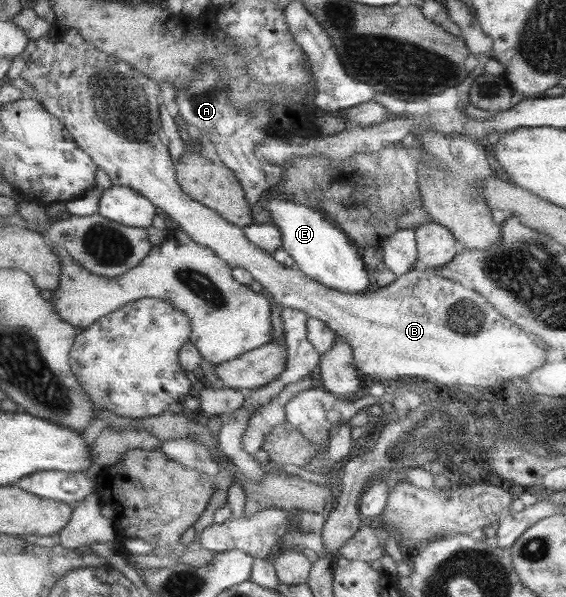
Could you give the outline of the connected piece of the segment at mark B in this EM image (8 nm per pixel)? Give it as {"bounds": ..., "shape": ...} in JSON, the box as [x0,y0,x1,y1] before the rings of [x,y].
{"bounds":[21,22,549,394],"shape":[[[54,22],[49,35],[31,41],[22,56],[27,62],[27,70],[21,78],[34,88],[37,92],[36,99],[47,111],[64,122],[75,142],[105,171],[112,187],[131,187],[146,195],[161,214],[171,216],[178,228],[186,231],[195,242],[214,250],[232,269],[241,267],[248,270],[273,302],[285,309],[306,312],[309,317],[325,322],[337,336],[343,337],[354,348],[357,369],[371,376],[374,381],[431,380],[438,386],[458,384],[479,394],[487,394],[506,380],[528,377],[549,362],[548,350],[539,348],[527,331],[503,317],[491,302],[465,281],[453,282],[453,279],[443,278],[437,272],[419,272],[413,269],[386,287],[372,288],[363,293],[348,293],[317,282],[297,267],[286,267],[267,251],[255,246],[247,238],[245,229],[229,222],[211,207],[197,202],[180,186],[176,176],[177,161],[161,139],[161,87],[157,86],[157,82],[147,78],[147,74],[141,70],[136,70],[131,62],[124,62],[115,54],[107,54],[85,42],[79,29]]]}

